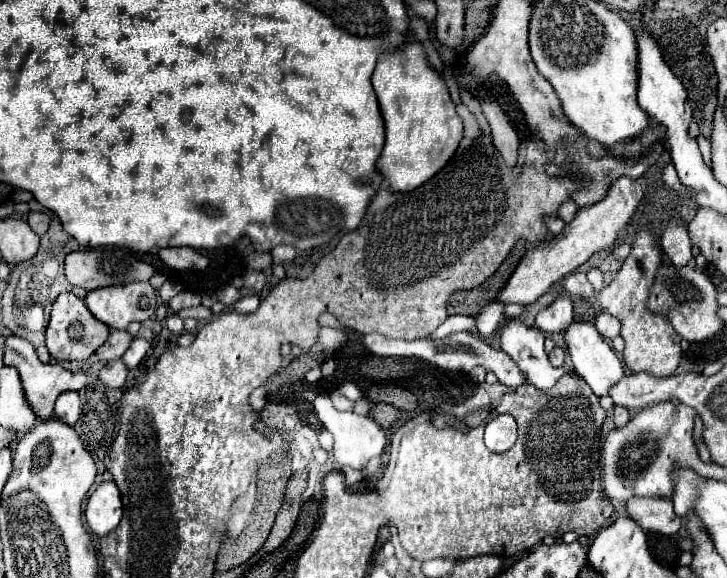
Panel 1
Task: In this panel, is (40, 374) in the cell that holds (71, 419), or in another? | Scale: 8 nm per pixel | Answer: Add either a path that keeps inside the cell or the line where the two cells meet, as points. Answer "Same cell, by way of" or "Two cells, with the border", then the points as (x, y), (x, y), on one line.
Two cells, with the border (54, 417), (54, 406), (56, 400), (59, 398), (59, 395), (67, 391), (78, 392)

